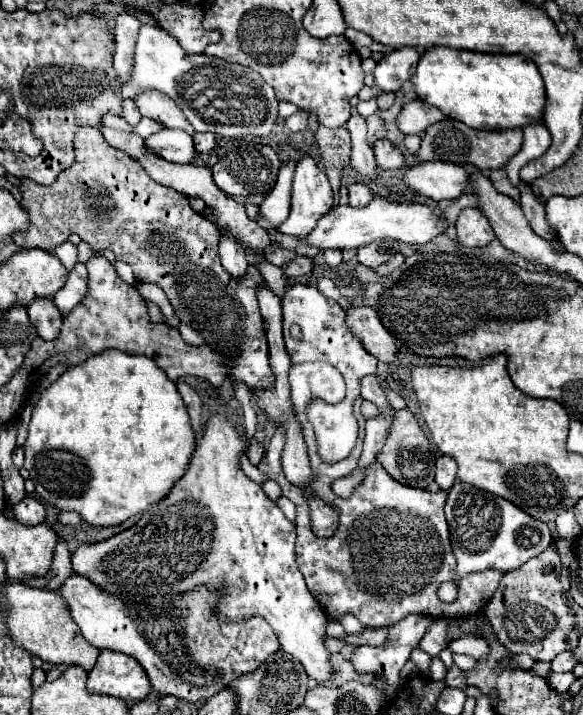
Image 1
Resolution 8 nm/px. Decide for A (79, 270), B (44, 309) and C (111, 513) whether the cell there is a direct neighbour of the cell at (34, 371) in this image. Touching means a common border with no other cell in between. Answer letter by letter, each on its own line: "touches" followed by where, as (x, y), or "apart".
A: touches (85, 292)
B: touches (57, 332)
C: touches (130, 354)

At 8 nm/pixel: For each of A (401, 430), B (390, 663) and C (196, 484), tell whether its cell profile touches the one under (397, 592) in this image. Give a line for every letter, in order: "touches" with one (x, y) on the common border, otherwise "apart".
A: touches (397, 480)
B: touches (409, 615)
C: touches (304, 577)

